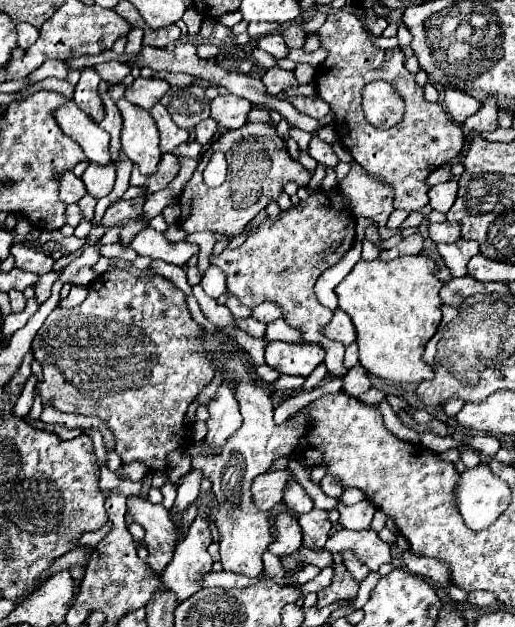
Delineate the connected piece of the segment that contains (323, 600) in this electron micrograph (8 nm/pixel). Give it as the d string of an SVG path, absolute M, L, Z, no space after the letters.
M334 565L334 581L330 587L318 593L318 607L326 607L340 599L354 599L358 593L358 581L344 569L344 565Z

